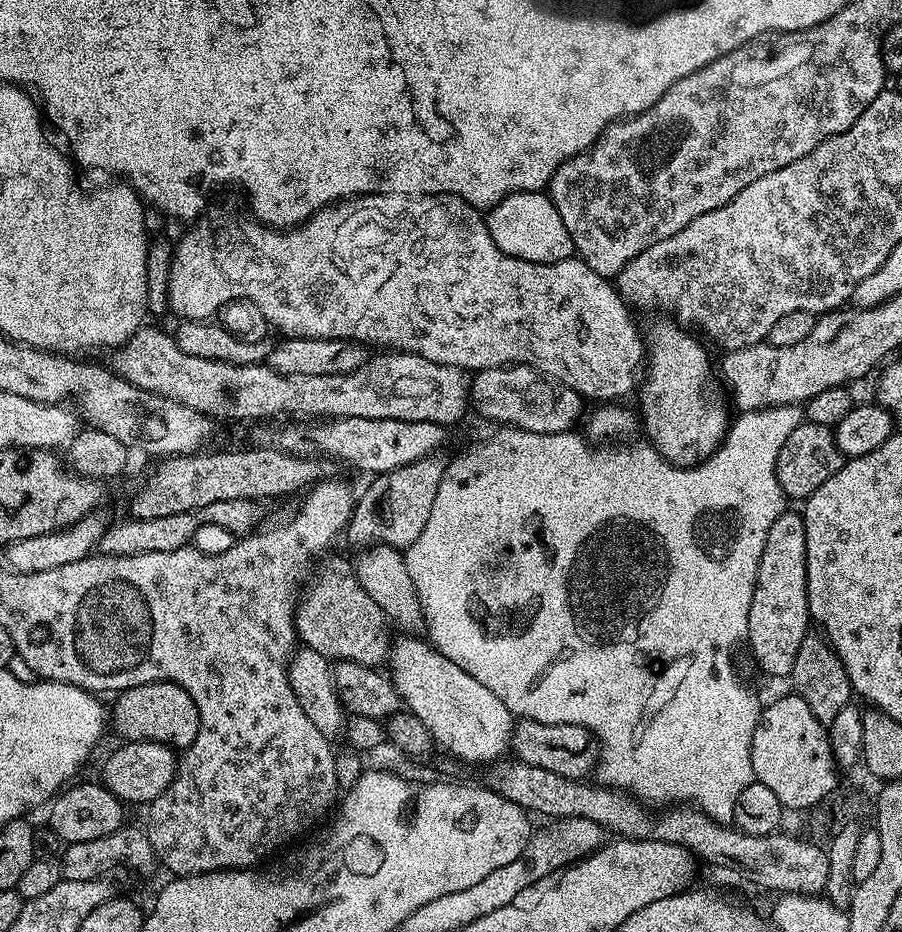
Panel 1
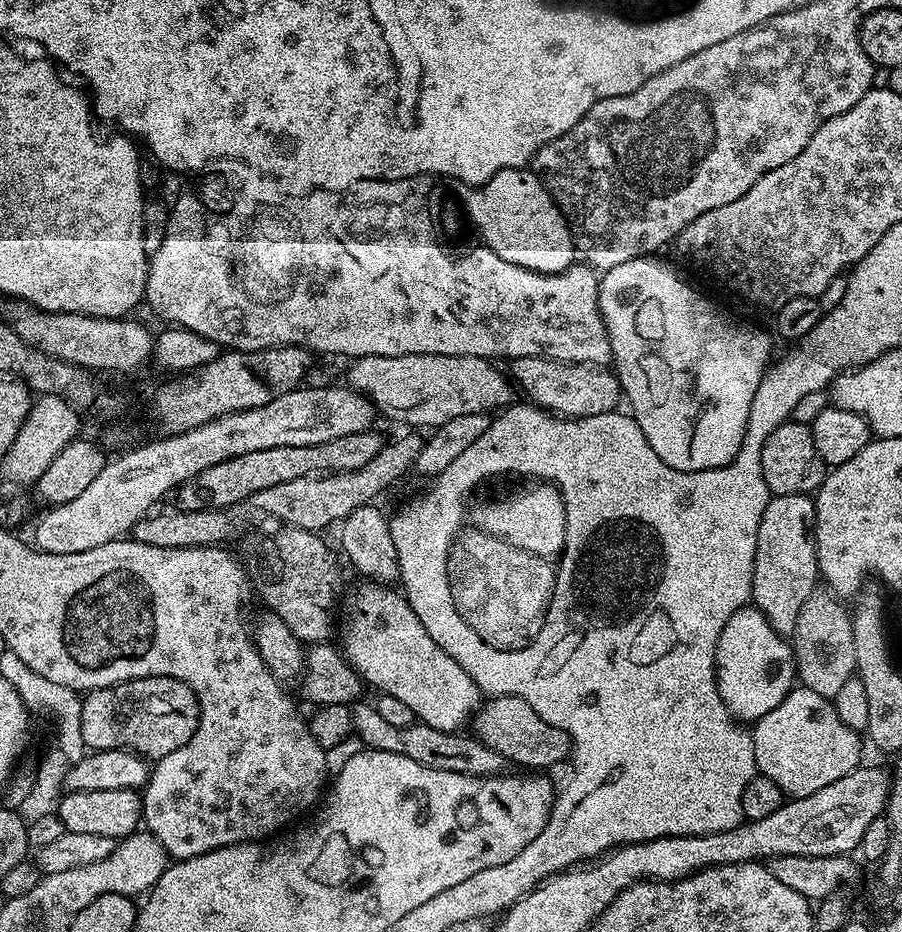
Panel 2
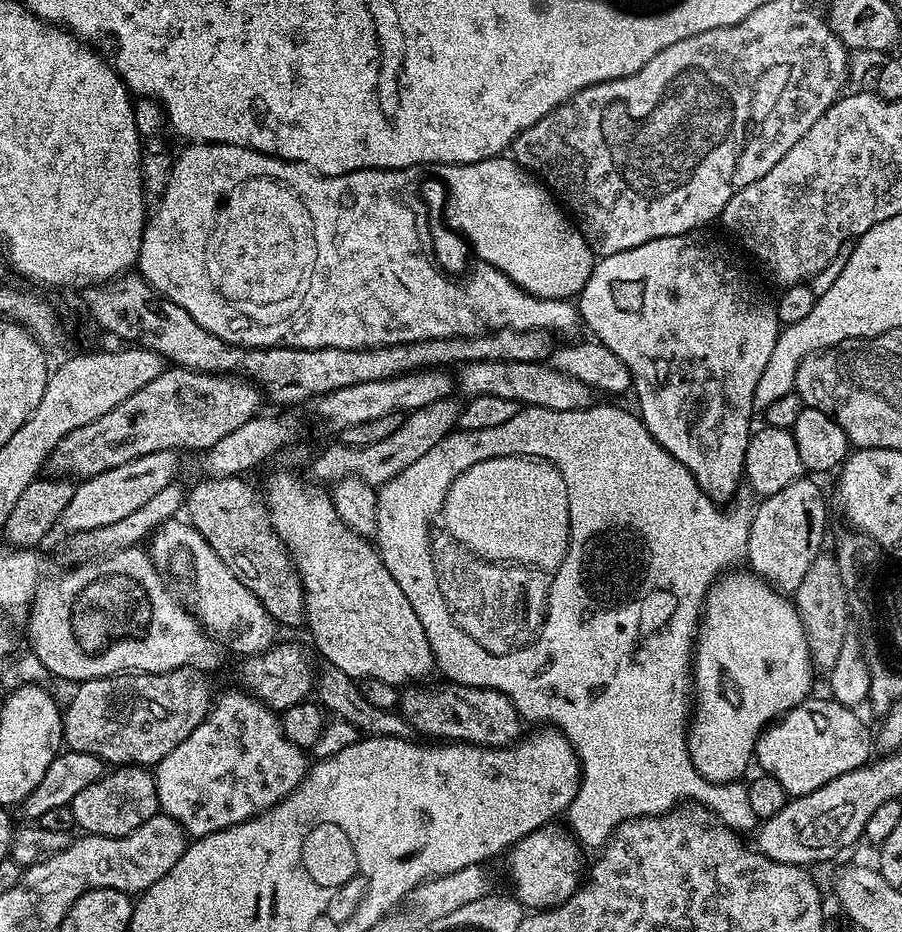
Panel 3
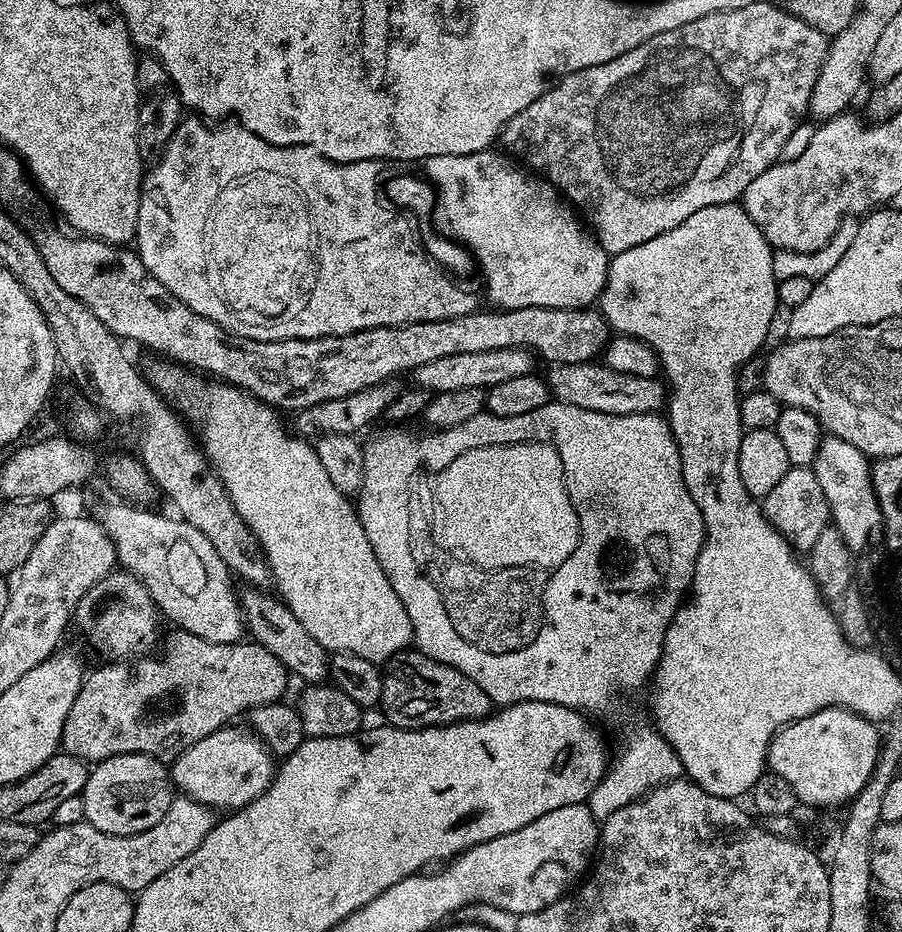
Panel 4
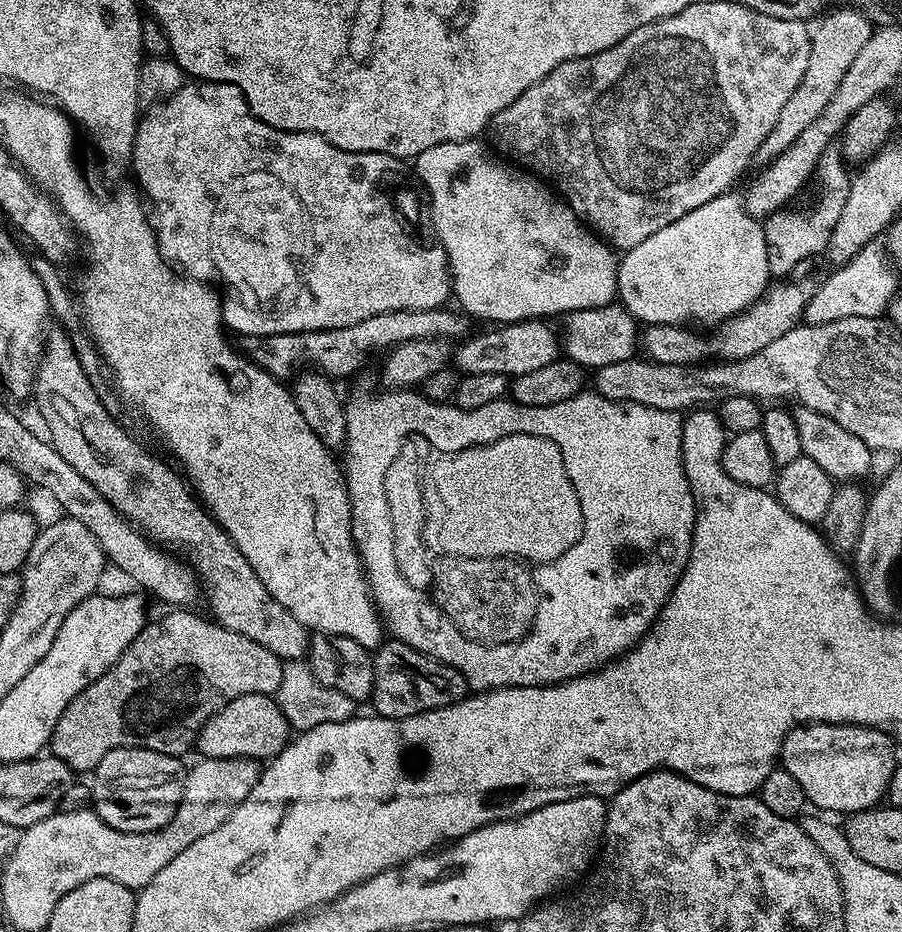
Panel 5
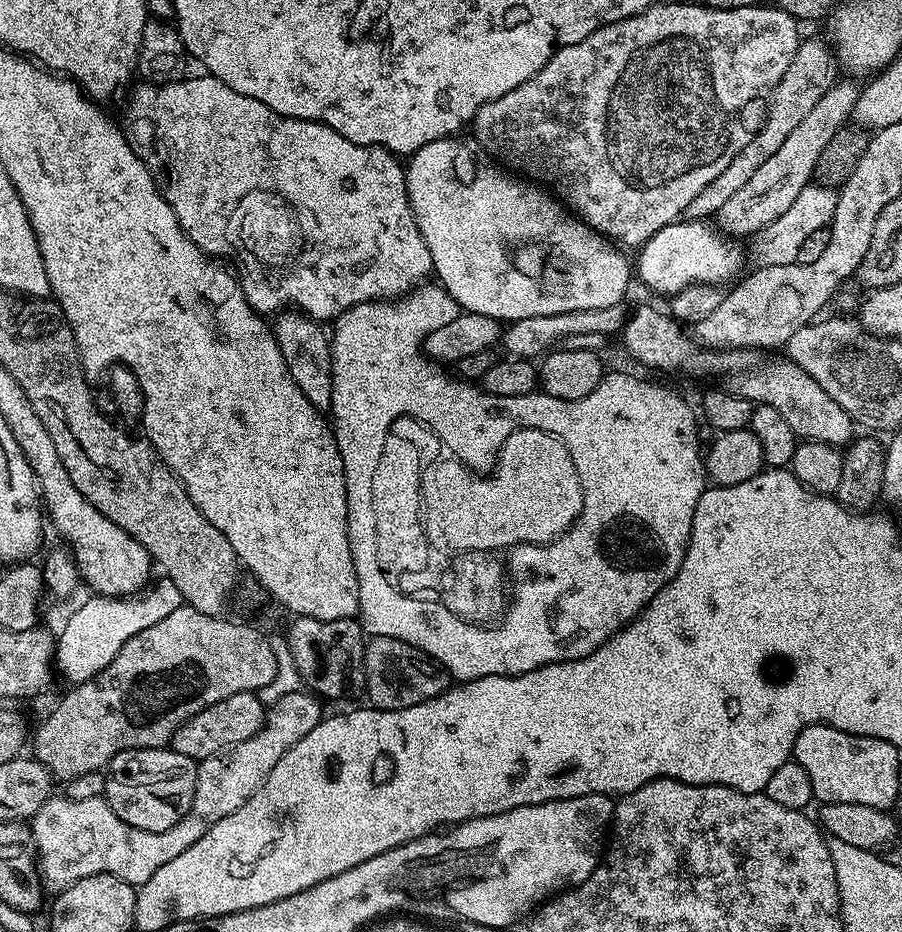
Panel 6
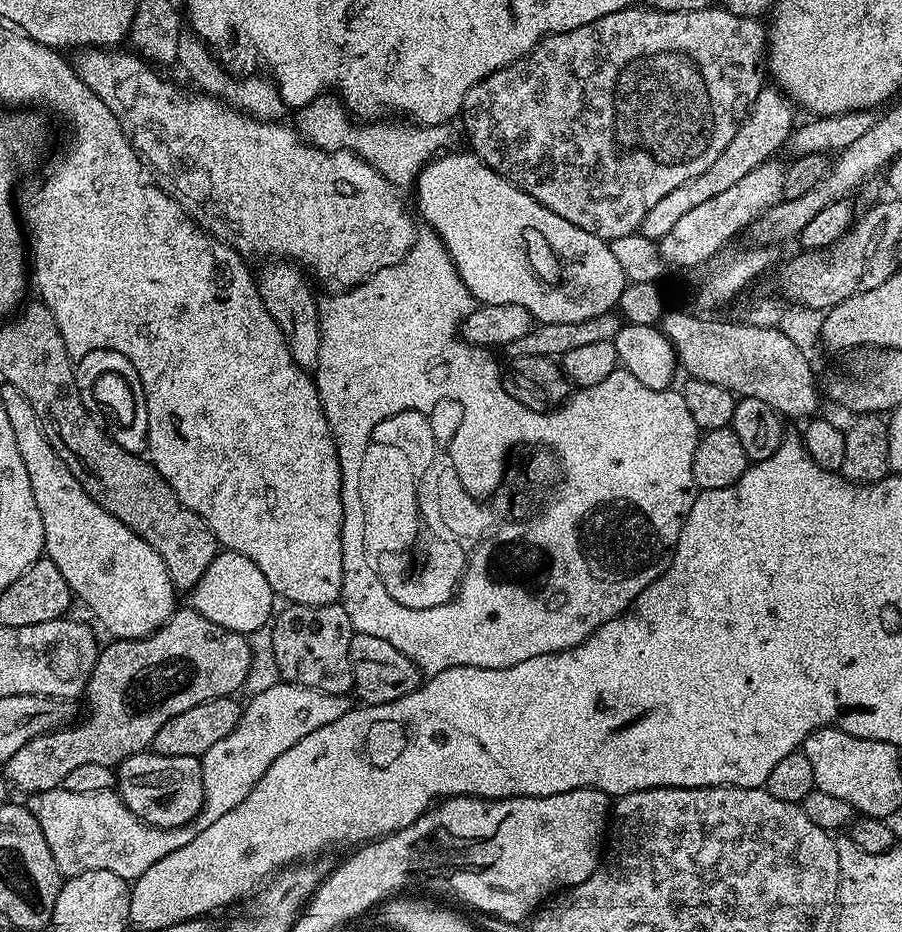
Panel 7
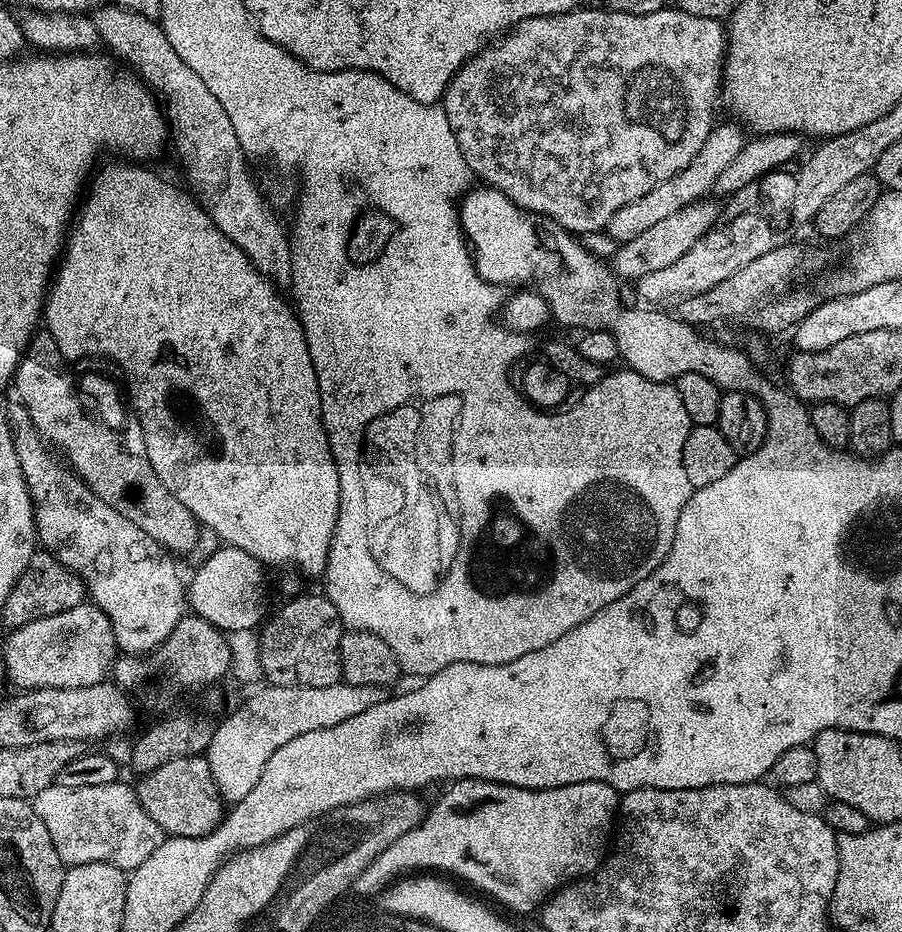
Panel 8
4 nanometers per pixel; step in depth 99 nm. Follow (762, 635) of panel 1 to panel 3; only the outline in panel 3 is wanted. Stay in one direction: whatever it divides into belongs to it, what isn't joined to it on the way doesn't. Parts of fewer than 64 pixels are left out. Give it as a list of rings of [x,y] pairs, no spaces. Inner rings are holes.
[[[801,478],[790,482],[778,490],[778,494],[770,494],[759,501],[756,513],[750,516],[748,525],[748,555],[746,564],[761,580],[771,584],[778,592],[795,593],[798,586],[802,586],[802,577],[806,570],[810,570],[810,562],[821,555],[824,544],[824,527],[828,524],[828,504],[824,501],[824,492],[815,484],[812,478]]]

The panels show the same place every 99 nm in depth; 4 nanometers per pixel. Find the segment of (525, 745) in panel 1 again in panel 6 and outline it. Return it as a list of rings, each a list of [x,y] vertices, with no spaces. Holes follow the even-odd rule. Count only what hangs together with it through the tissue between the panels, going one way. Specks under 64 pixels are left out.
[[[374,636],[364,645],[364,692],[368,696],[367,703],[373,708],[389,712],[418,706],[418,702],[434,698],[449,686],[450,677],[445,668],[441,668],[422,650],[398,638]]]

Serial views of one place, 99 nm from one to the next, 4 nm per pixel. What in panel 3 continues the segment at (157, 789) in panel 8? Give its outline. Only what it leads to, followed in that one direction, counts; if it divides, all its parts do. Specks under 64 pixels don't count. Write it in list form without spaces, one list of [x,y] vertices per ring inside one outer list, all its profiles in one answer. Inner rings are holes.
[[[116,766],[111,769],[101,780],[86,786],[73,798],[70,805],[74,818],[76,819],[75,827],[81,828],[79,831],[84,834],[93,836],[128,836],[142,822],[146,822],[154,815],[157,815],[160,803],[156,797],[156,778],[147,767],[144,766]]]

